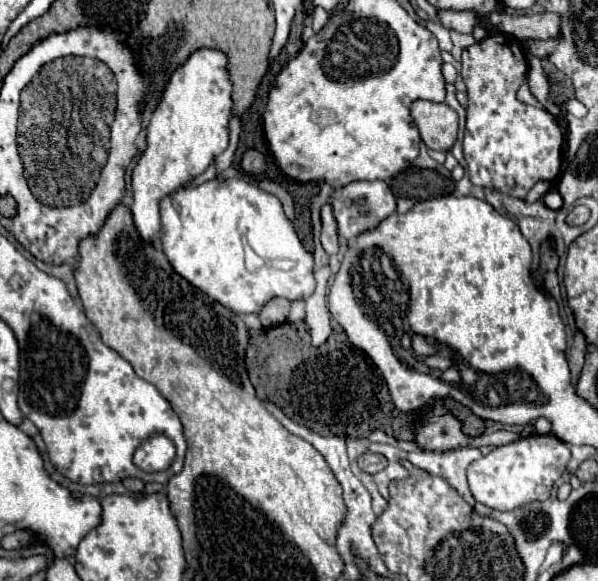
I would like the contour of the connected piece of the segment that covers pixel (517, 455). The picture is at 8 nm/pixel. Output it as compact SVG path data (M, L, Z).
M555 436L519 438L507 446L499 446L487 456L475 460L467 468L469 488L473 498L493 510L517 510L529 502L543 502L549 498L553 484L565 472L571 452L565 442Z

